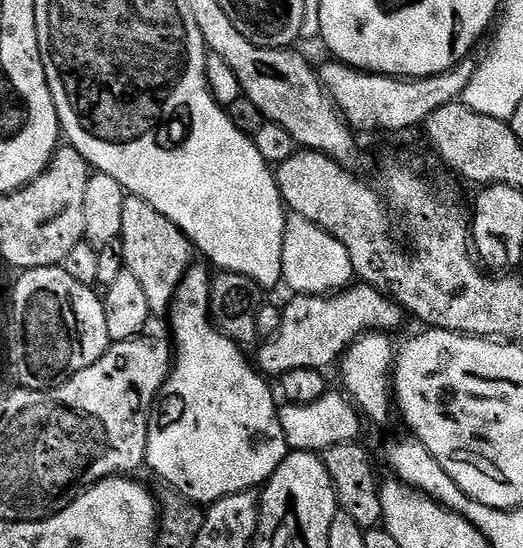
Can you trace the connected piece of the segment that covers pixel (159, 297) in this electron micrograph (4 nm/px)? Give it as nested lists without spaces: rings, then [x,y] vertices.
[[[128,195],[122,205],[122,233],[120,234],[124,267],[138,277],[146,301],[153,316],[167,316],[172,310],[172,298],[182,281],[182,277],[193,266],[194,248],[189,239],[154,205],[142,201],[136,195]]]

